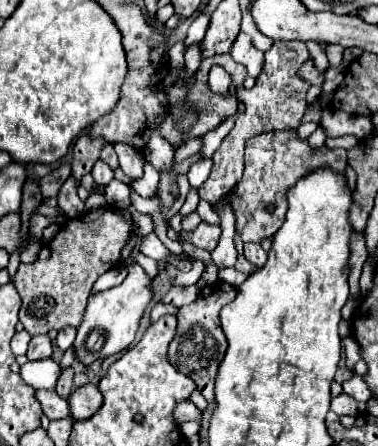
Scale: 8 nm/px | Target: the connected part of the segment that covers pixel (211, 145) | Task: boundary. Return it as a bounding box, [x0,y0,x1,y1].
[200,102,245,159]

